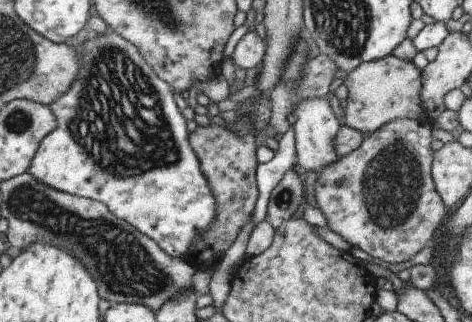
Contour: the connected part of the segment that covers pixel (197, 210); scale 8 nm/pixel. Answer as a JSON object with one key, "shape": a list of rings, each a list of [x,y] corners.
{"shape":[[[107,27],[105,35],[98,35],[95,40],[86,41],[83,44],[84,52],[79,56],[79,76],[75,78],[75,84],[67,89],[57,100],[54,100],[49,106],[51,112],[56,118],[56,127],[48,132],[38,144],[33,158],[30,160],[27,172],[37,182],[47,185],[56,191],[61,191],[78,197],[87,197],[102,202],[115,217],[130,224],[136,231],[148,236],[159,248],[170,257],[183,256],[188,251],[190,242],[198,235],[199,231],[204,231],[207,225],[210,225],[215,214],[216,202],[207,188],[205,177],[199,168],[193,149],[189,146],[187,140],[187,128],[185,119],[179,113],[177,105],[171,96],[172,90],[168,84],[165,84],[153,71],[152,68],[139,56],[137,49],[122,36]]]}

